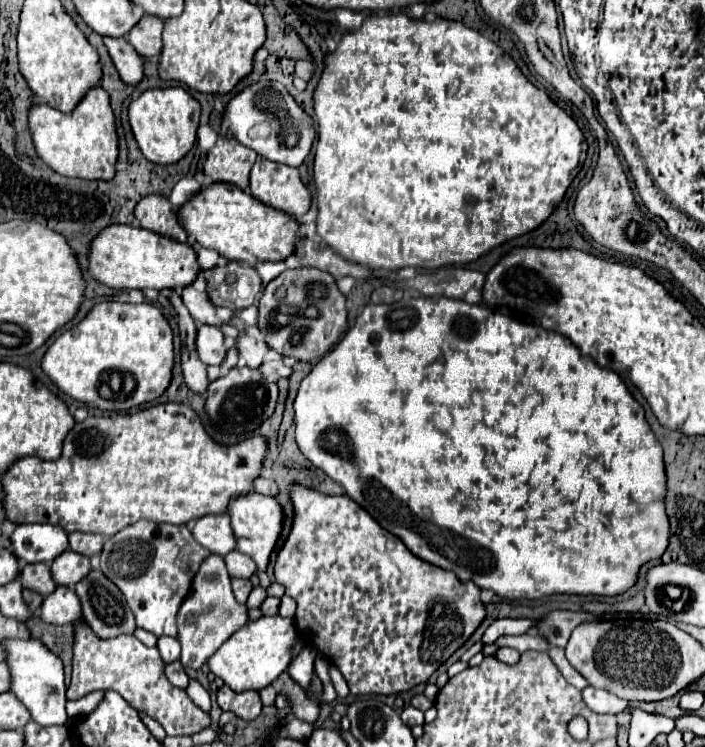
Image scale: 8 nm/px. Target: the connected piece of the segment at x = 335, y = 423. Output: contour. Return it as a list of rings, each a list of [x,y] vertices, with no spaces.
[[[408,297],[402,299],[402,303],[394,305],[366,305],[364,311],[358,315],[356,323],[350,327],[350,331],[342,337],[342,341],[328,351],[314,367],[312,371],[302,379],[298,395],[294,399],[294,411],[296,411],[296,443],[300,451],[304,453],[306,459],[310,459],[318,469],[322,469],[330,479],[340,483],[344,489],[348,489],[348,495],[352,501],[356,501],[360,507],[364,507],[386,531],[394,533],[404,541],[404,545],[420,559],[438,565],[446,571],[454,571],[460,581],[474,581],[480,589],[490,589],[496,595],[504,599],[540,599],[552,593],[570,593],[570,595],[620,595],[626,589],[630,589],[636,583],[636,575],[640,565],[646,561],[662,557],[662,553],[668,547],[668,517],[664,511],[664,493],[666,493],[666,475],[664,475],[664,461],[662,461],[662,447],[656,441],[654,433],[650,431],[650,425],[646,423],[644,409],[642,405],[632,397],[628,391],[626,383],[622,377],[610,369],[600,369],[592,357],[584,357],[568,337],[560,333],[552,333],[548,329],[540,329],[538,325],[522,323],[516,321],[508,315],[502,315],[498,311],[492,311],[484,305],[470,305],[460,299],[448,299],[448,297],[438,297],[438,299],[428,299],[428,297]]]

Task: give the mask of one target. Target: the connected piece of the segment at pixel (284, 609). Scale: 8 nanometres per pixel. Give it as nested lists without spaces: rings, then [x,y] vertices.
[[[284,595],[284,597],[280,599],[278,615],[282,615],[282,617],[294,617],[294,611],[296,611],[296,601],[292,601],[292,597]]]

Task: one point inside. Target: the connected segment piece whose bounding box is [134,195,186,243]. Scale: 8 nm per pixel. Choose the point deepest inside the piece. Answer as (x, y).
(155, 213)

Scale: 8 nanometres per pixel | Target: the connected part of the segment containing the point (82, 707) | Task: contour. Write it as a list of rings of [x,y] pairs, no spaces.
[[[94,691],[76,700],[67,701],[66,712],[69,718],[77,718],[91,713],[104,697],[104,691]]]

